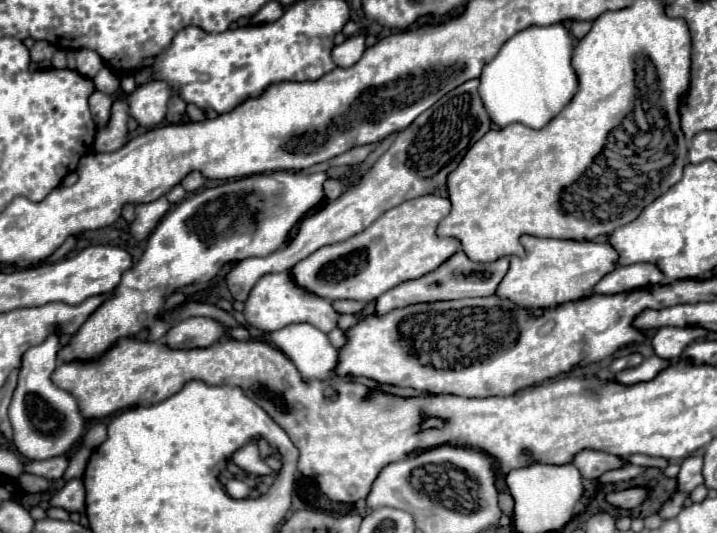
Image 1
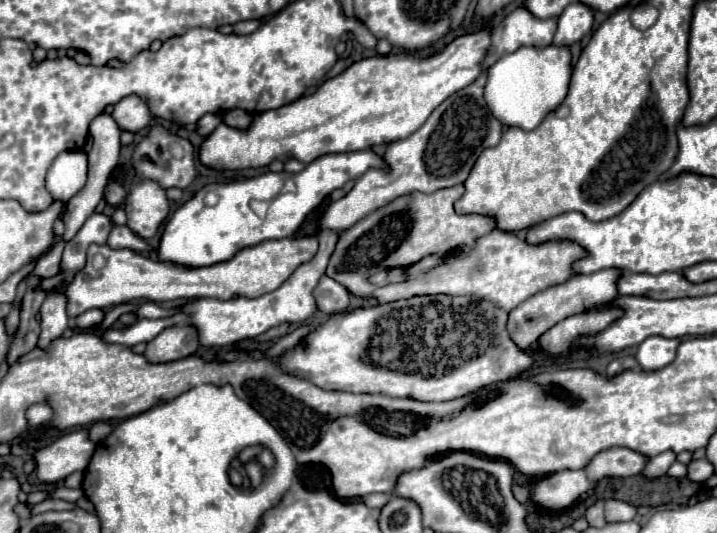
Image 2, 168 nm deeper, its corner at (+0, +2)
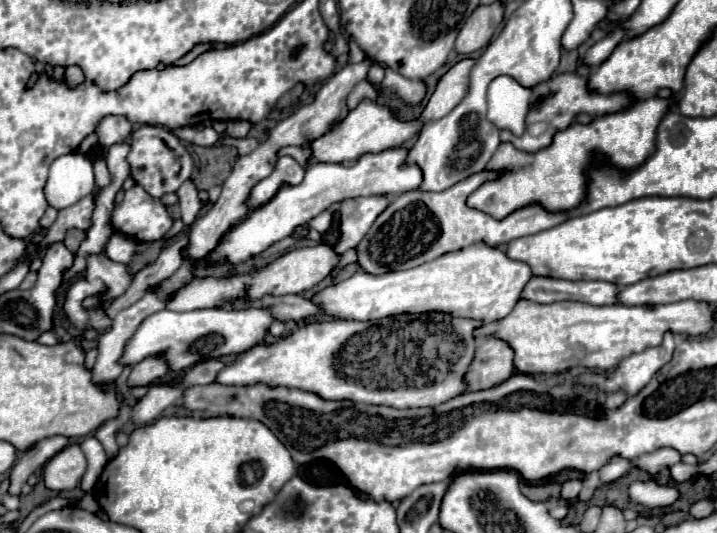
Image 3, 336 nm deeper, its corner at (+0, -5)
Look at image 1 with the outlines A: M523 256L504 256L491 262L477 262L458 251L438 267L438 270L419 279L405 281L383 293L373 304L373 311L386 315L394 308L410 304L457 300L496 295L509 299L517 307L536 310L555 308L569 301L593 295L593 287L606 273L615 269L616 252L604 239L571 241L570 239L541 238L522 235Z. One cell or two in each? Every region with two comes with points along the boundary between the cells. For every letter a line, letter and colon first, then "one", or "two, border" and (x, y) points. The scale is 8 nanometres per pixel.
A: two, border (509, 256), (506, 272), (495, 288), (495, 294)

